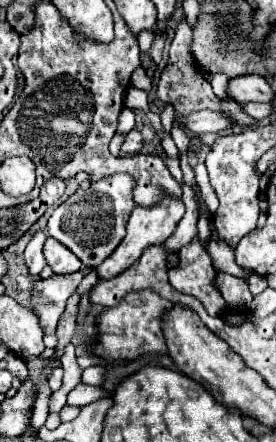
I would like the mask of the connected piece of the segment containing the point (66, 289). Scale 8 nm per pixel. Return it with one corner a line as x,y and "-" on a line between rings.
80,269
68,275
52,275
50,279
36,283
36,289
32,291
32,301
36,305
34,311
40,319
40,325
44,327
44,333
54,333
54,327
64,313
70,295
88,273
90,269

